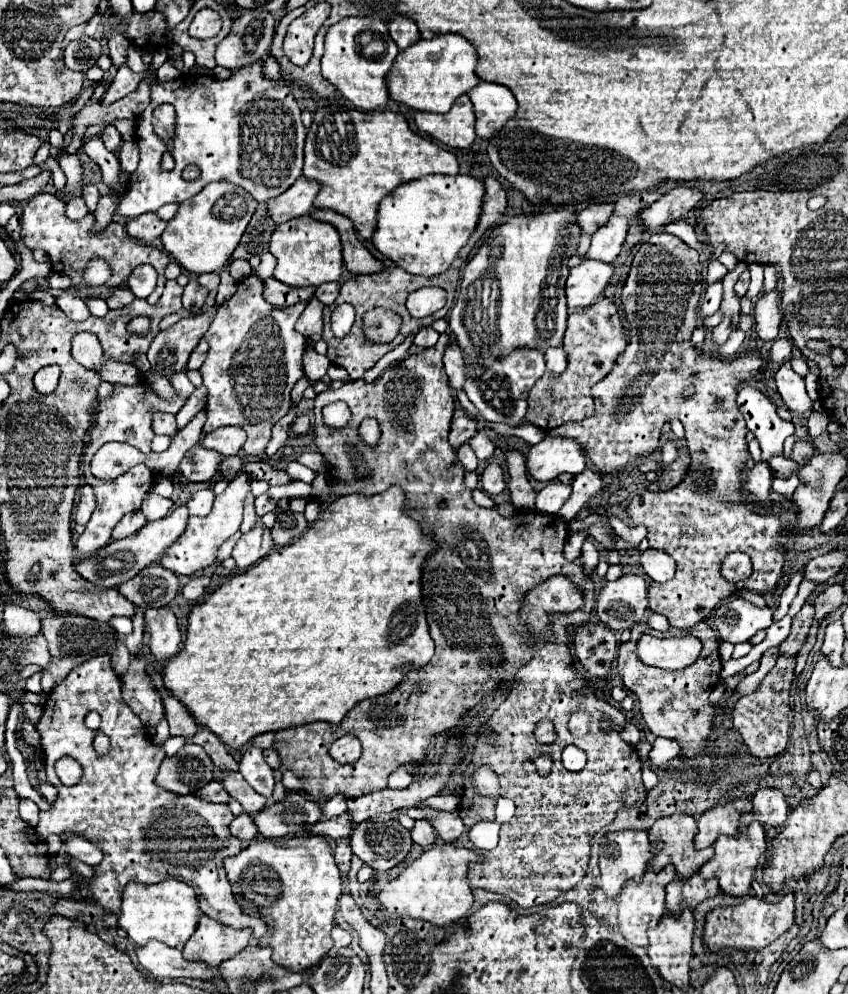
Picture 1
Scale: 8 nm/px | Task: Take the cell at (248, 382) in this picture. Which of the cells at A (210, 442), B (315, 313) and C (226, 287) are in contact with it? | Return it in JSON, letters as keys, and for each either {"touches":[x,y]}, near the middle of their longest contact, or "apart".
{"A":{"touches":[230,425]},"B":{"touches":[299,331]},"C":{"touches":[230,296]}}

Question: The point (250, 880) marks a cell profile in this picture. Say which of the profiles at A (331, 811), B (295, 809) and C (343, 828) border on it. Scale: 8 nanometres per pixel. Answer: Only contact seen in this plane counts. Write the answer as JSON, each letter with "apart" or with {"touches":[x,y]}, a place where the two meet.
{"A":"apart","B":{"touches":[283,837]},"C":{"touches":[320,836]}}

